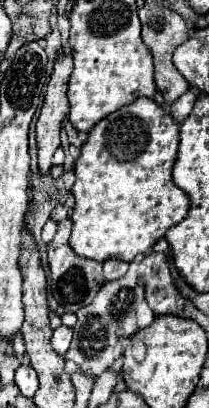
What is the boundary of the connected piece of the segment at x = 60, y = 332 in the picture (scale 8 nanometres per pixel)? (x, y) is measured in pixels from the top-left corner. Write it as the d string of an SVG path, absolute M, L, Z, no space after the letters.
M61 325L53 331L53 337L51 337L51 347L57 351L57 355L65 355L67 349L69 349L69 343L71 343L71 329Z

